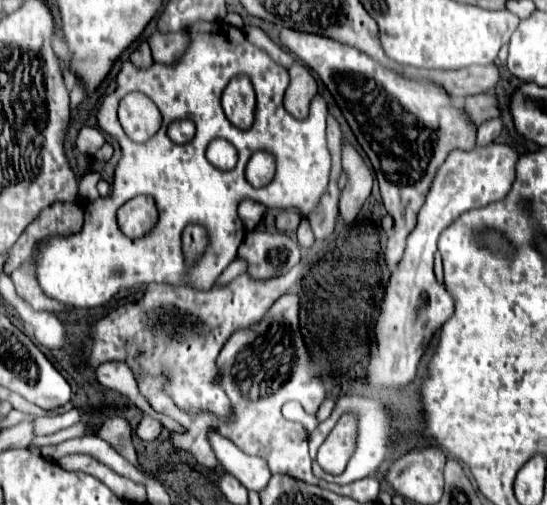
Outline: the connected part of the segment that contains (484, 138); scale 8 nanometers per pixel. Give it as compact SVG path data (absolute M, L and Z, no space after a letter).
M491 119L491 121L485 121L479 129L477 129L477 147L487 147L489 143L493 143L493 139L501 133L503 125L501 125L501 119Z

